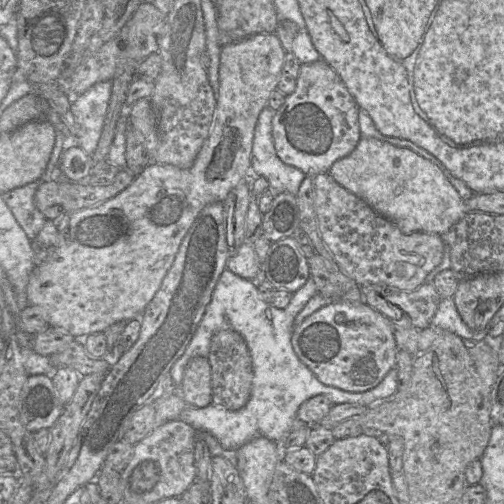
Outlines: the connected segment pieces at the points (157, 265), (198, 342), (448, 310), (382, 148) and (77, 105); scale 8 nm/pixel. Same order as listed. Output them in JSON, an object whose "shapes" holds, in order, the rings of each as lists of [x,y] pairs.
{"shapes":[[[[260,33],[239,41],[228,43],[222,47],[220,53],[219,81],[220,87],[217,95],[215,117],[208,138],[199,151],[193,165],[188,169],[180,169],[169,164],[151,162],[138,174],[132,183],[122,192],[105,202],[90,208],[64,214],[52,220],[58,230],[58,247],[52,258],[40,266],[36,266],[29,278],[26,288],[27,299],[30,306],[42,308],[42,316],[48,321],[50,327],[61,328],[76,339],[83,339],[91,334],[103,333],[110,325],[118,321],[130,321],[143,314],[146,306],[159,290],[162,281],[171,268],[181,242],[195,221],[199,212],[207,205],[215,202],[223,203],[229,192],[242,180],[250,178],[251,152],[254,131],[261,111],[268,105],[268,100],[273,91],[277,90],[281,70],[284,64],[286,51],[275,33]]],[[[226,268],[214,288],[197,331],[184,354],[172,366],[170,375],[177,389],[182,384],[189,361],[197,356],[207,358],[213,335],[220,330],[232,329],[244,338],[251,355],[254,371],[251,395],[247,404],[237,411],[214,404],[203,408],[186,406],[179,420],[189,424],[197,432],[210,433],[225,450],[236,451],[249,441],[260,437],[276,443],[283,441],[293,431],[300,405],[316,395],[325,395],[333,405],[349,403],[362,406],[393,396],[399,384],[396,368],[392,368],[375,388],[358,393],[323,384],[299,359],[291,342],[294,320],[317,293],[316,284],[310,276],[305,285],[293,293],[288,306],[279,309],[268,305],[262,299],[254,281],[244,279]]],[[[452,297],[442,298],[432,318],[432,326],[449,331],[460,338],[481,341],[486,338],[487,329],[475,331],[470,329],[460,317]]],[[[361,138],[355,149],[337,160],[328,172],[343,188],[361,198],[403,233],[442,235],[467,212],[464,200],[442,170],[406,147],[374,138]]],[[[112,81],[95,84],[80,96],[71,96],[71,111],[76,122],[76,137],[81,149],[92,156],[97,149],[108,111]]]]}

